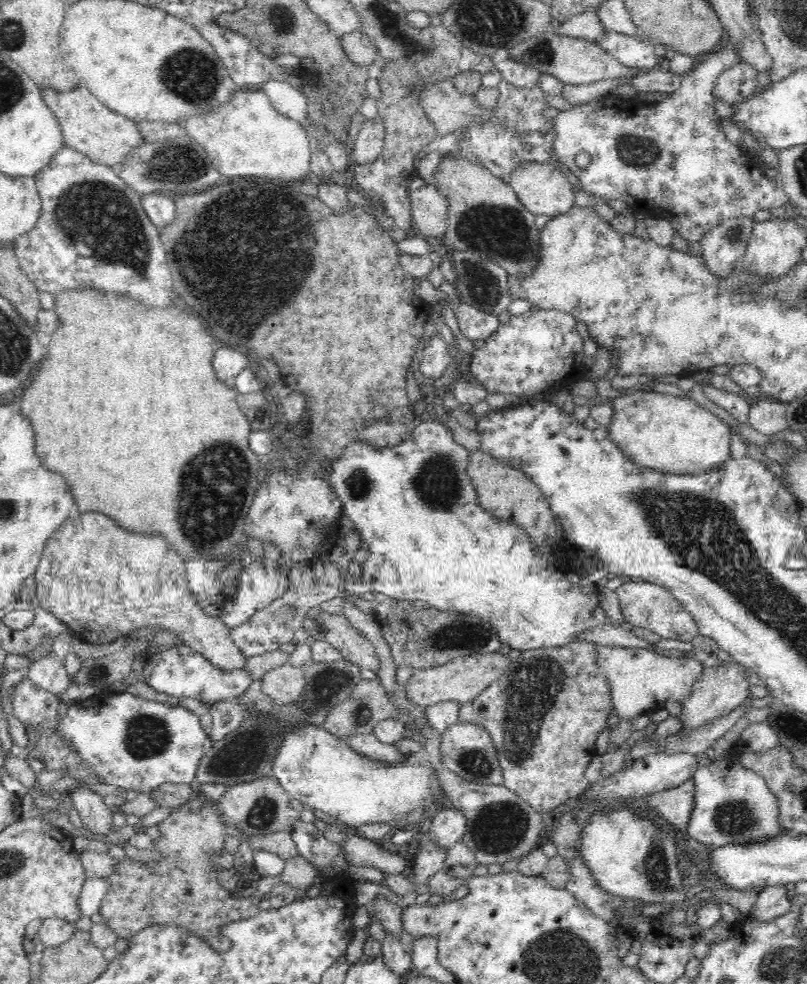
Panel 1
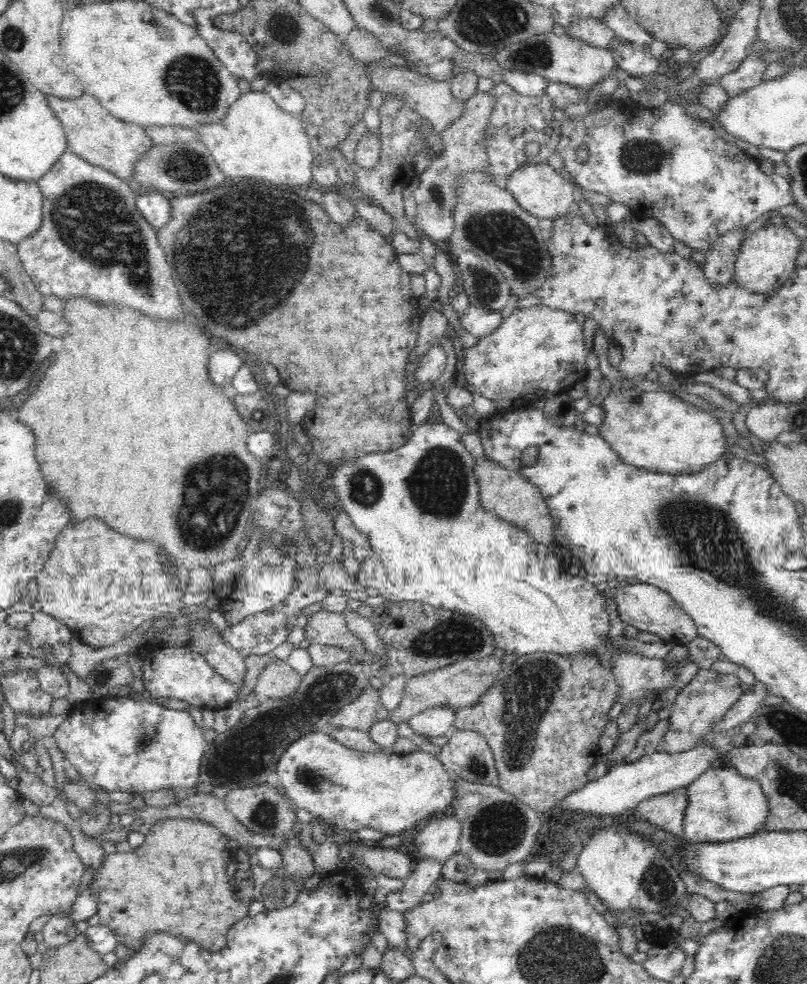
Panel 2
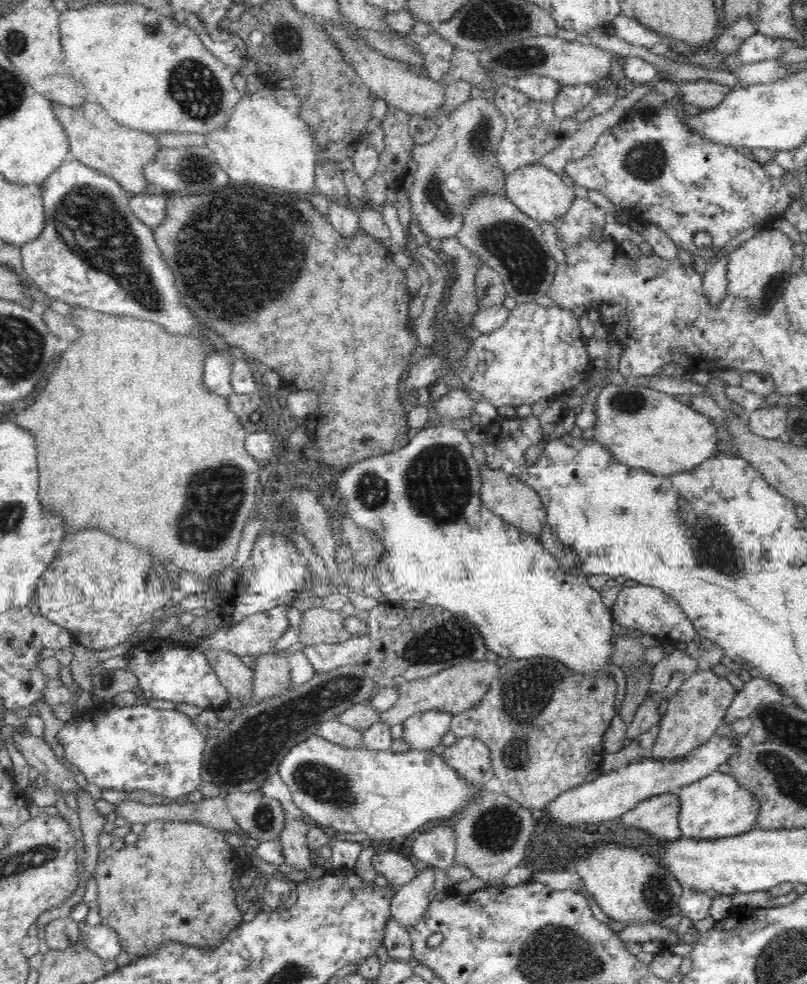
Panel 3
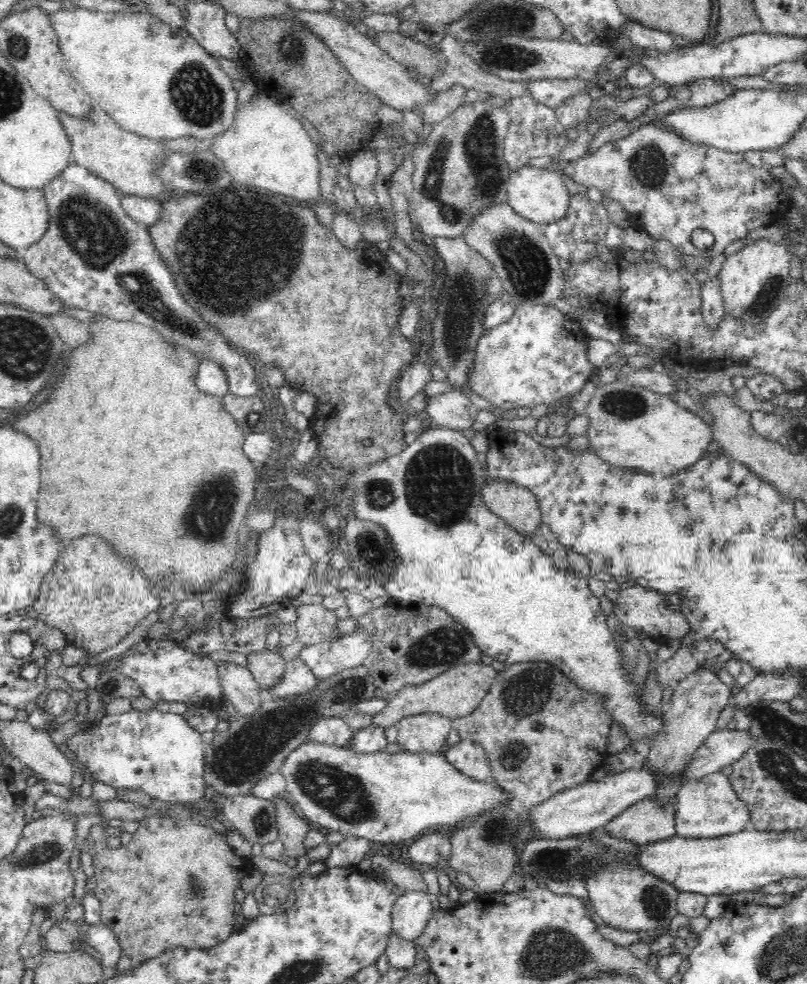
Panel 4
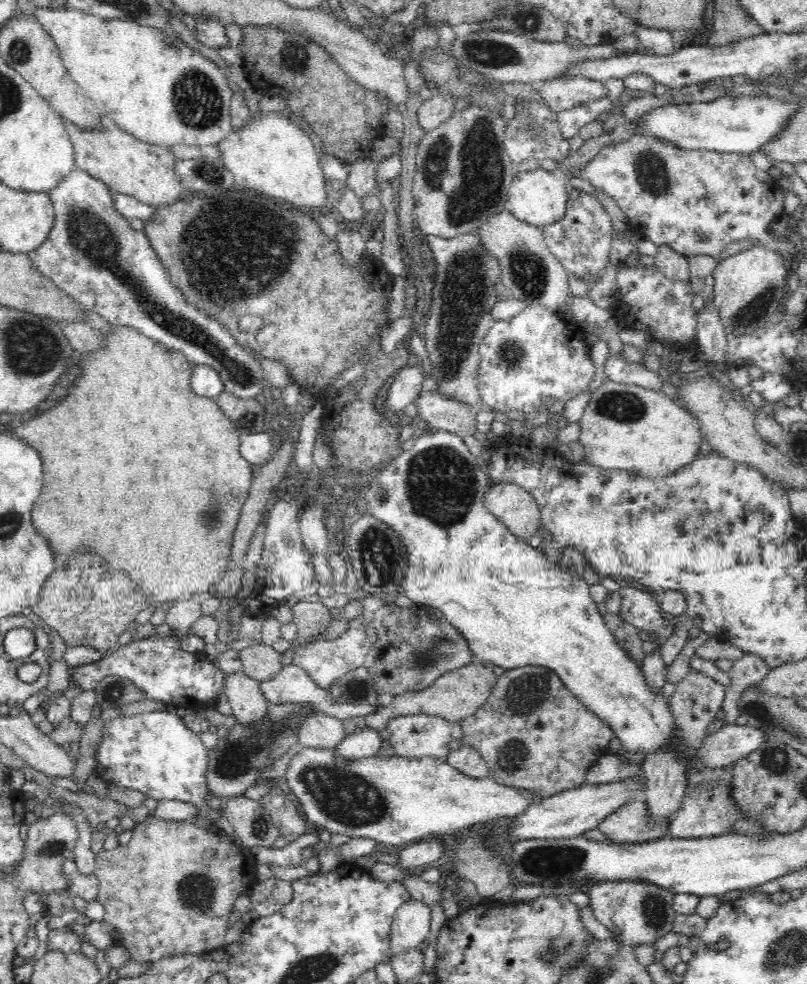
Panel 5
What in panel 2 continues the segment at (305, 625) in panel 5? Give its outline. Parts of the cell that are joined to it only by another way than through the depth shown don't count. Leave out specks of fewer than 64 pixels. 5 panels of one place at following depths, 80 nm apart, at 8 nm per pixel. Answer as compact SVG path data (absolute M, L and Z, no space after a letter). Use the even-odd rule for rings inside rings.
M323 608L309 616L305 628L305 640L312 643L327 644L346 650L353 663L372 665L375 655L366 644L348 629L343 613L328 612Z

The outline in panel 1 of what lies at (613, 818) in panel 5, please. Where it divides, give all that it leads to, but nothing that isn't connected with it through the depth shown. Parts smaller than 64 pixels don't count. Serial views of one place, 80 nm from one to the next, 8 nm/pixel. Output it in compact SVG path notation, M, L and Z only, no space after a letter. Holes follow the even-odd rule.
M692 778L681 785L650 793L645 798L646 804L685 833L694 810L694 783Z

